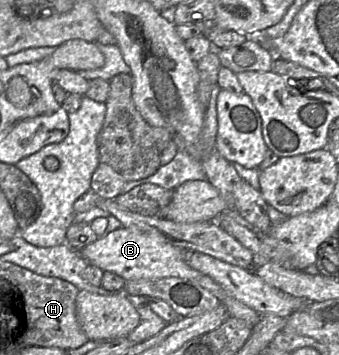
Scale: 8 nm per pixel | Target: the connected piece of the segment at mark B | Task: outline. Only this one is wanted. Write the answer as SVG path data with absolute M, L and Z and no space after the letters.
M121 227L98 237L96 241L83 247L78 252L89 264L99 267L104 272L115 273L126 281L172 276L195 281L217 297L227 307L231 317L242 319L247 325L253 327L260 319L258 312L228 295L211 277L191 268L185 260L185 248L158 230Z

